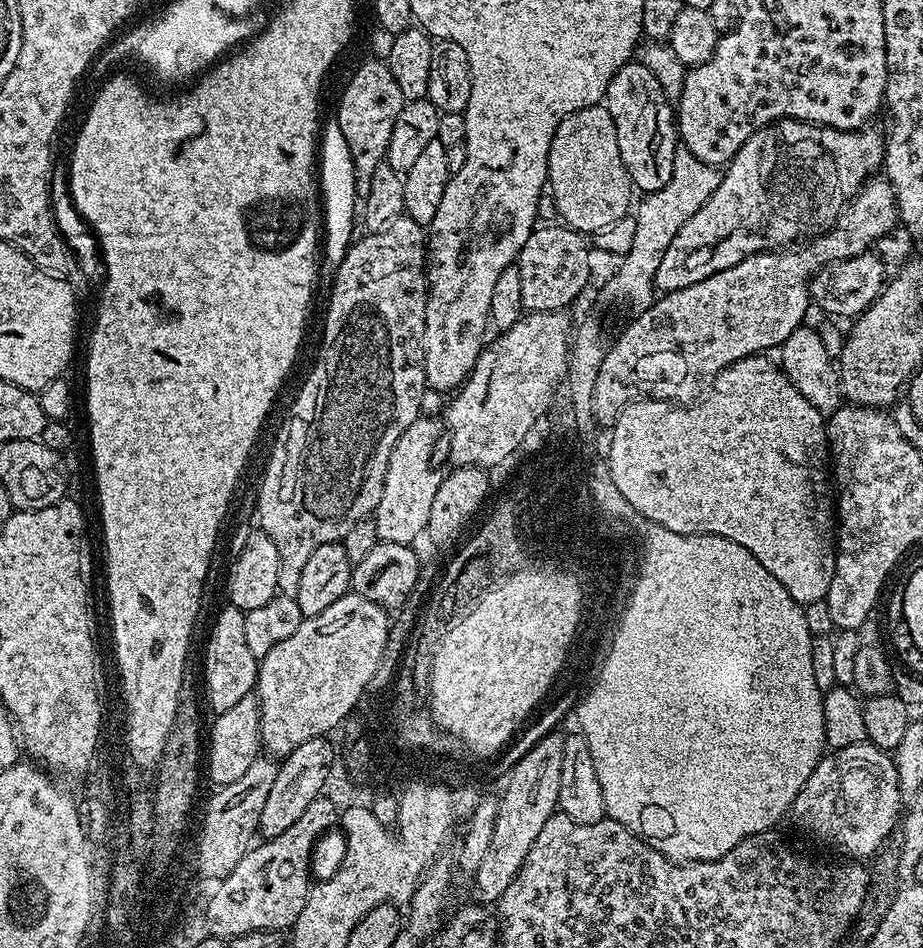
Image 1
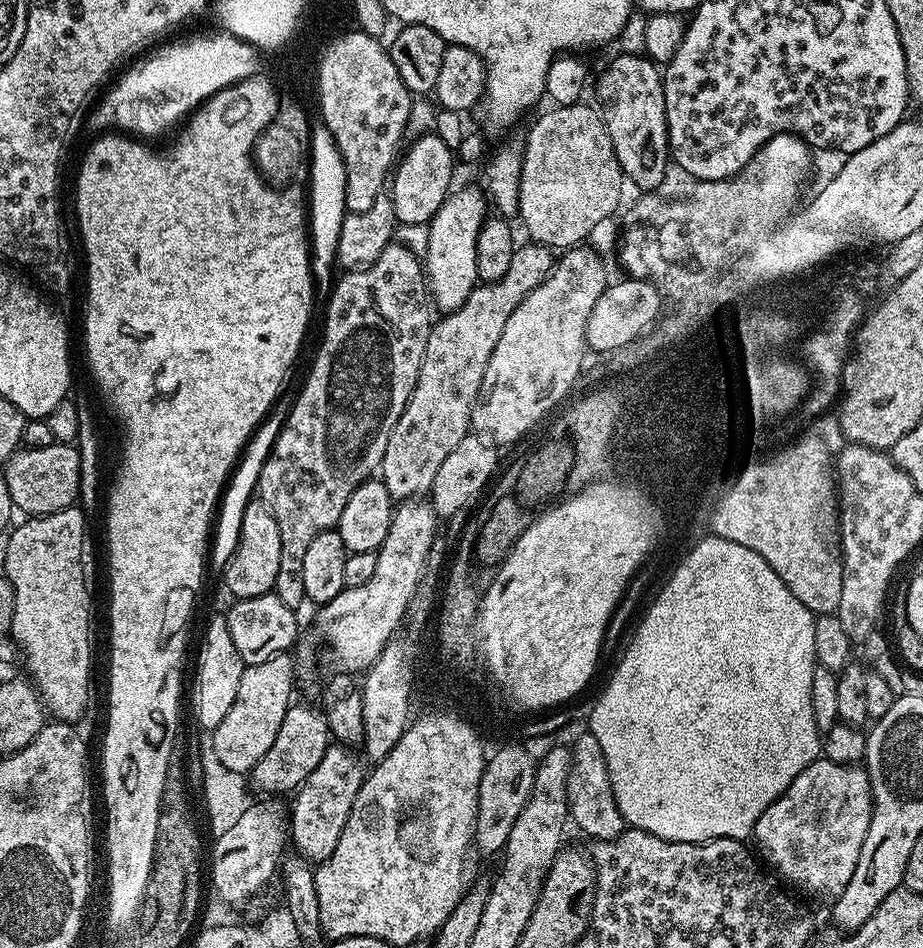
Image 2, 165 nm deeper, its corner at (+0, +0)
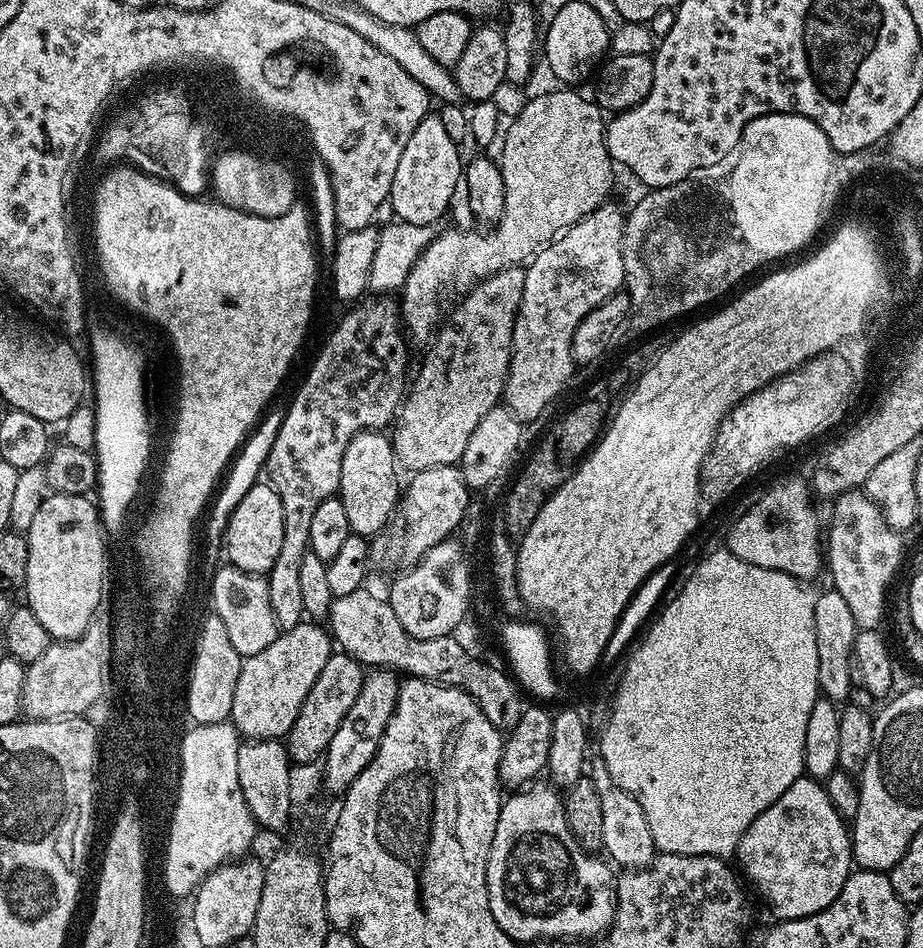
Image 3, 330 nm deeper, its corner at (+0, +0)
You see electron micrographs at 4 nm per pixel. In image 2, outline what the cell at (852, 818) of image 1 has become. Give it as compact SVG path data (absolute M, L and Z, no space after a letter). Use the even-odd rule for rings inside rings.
M821 758L804 768L802 774L796 776L796 783L788 785L788 791L764 809L762 818L756 823L754 840L760 847L763 863L769 869L772 867L782 879L789 880L794 887L812 896L835 898L846 890L846 882L850 882L854 866L858 866L858 854L862 854L862 842L870 828L871 813L872 787L867 771L855 764L842 765Z

